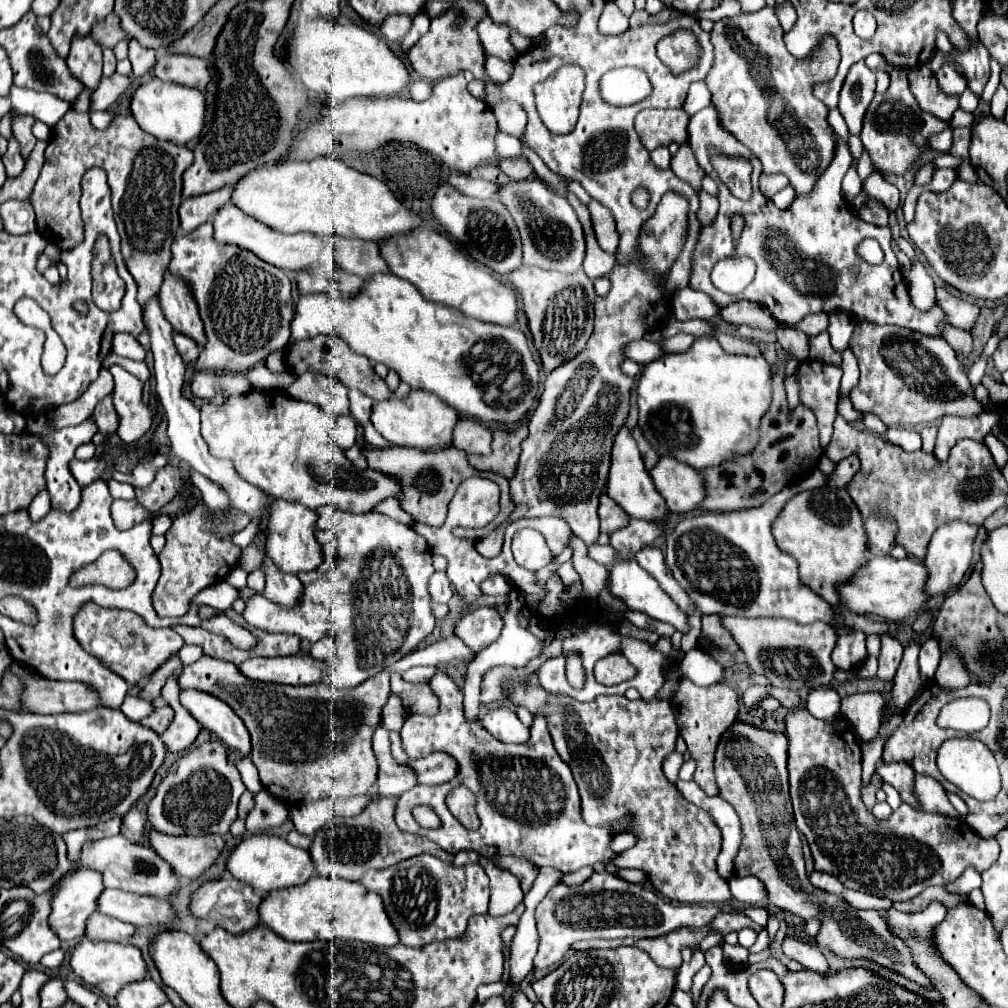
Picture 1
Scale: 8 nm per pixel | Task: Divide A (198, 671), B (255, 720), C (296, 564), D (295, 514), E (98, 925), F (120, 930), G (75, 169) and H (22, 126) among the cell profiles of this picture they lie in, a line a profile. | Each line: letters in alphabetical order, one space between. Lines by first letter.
A B
C D
E F
G
H

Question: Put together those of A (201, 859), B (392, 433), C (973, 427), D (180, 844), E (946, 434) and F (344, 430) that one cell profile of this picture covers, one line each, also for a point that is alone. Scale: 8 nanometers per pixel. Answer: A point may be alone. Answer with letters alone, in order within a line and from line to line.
A D
B
C E
F

